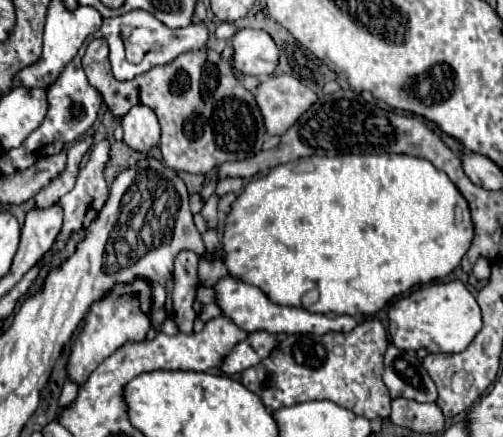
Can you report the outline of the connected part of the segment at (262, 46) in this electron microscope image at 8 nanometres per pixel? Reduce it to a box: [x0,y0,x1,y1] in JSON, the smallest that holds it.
[233,29,279,77]

